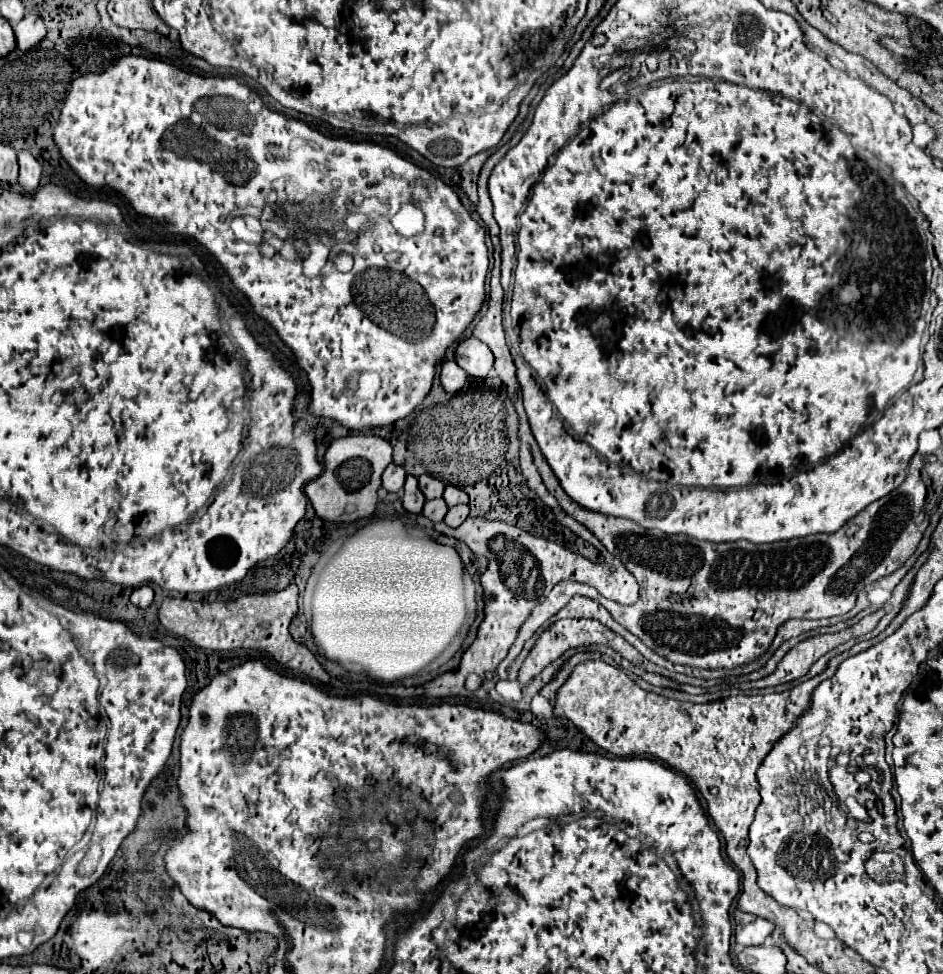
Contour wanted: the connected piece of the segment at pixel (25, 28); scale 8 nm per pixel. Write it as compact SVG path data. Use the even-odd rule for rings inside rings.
M30 13L30 15L24 15L24 19L14 27L14 33L16 33L18 49L26 51L34 47L36 43L40 43L40 39L44 39L46 27L38 15Z

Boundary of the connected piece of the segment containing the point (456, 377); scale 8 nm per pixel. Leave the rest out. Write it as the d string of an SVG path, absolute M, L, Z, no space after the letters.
M452 359L440 363L440 383L448 393L458 393L466 385L466 373Z

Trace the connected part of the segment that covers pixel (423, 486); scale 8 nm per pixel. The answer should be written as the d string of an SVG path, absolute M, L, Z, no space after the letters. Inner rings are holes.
M428 475L418 477L418 487L426 499L438 499L444 493L444 483L434 479L434 477L428 477Z

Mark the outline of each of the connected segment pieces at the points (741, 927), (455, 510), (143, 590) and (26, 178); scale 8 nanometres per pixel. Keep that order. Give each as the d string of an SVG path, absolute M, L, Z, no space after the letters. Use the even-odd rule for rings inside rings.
M736 909L734 911L734 937L736 943L750 947L750 945L762 945L764 939L772 933L774 923L760 919L756 915L748 915L746 911Z
M454 505L452 509L448 509L448 513L444 517L444 523L448 527L458 527L460 523L464 523L464 519L468 517L468 513L470 513L468 505Z
M140 587L140 589L136 589L134 593L132 593L132 597L130 597L130 601L136 605L136 607L148 607L150 603L152 603L152 599L154 599L154 593L152 593L152 589L150 587Z
M18 151L18 163L20 163L20 175L18 175L18 183L24 187L26 193L32 193L38 183L40 183L40 175L42 175L42 165L38 163L38 159L28 153L28 151Z

